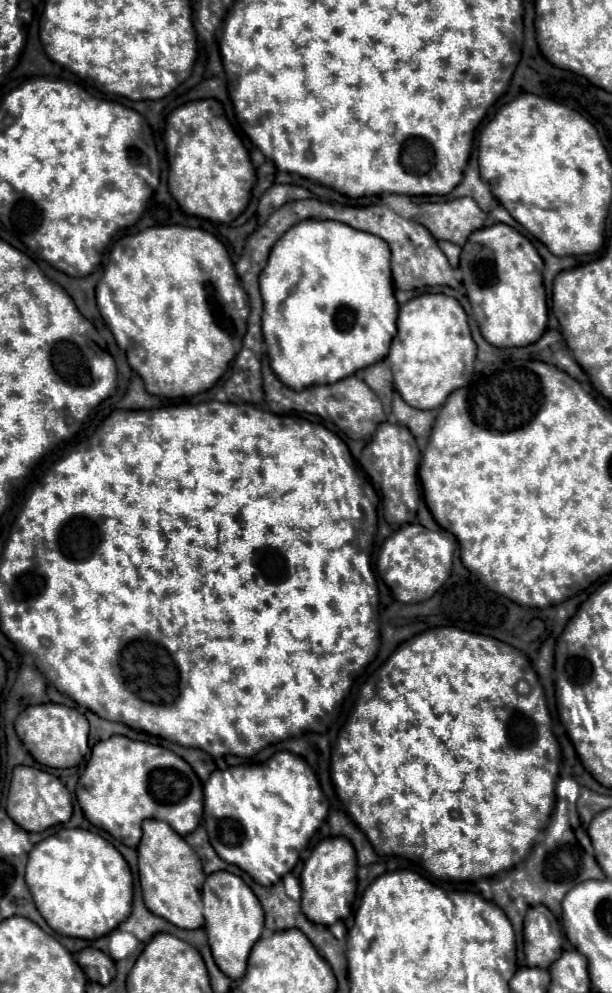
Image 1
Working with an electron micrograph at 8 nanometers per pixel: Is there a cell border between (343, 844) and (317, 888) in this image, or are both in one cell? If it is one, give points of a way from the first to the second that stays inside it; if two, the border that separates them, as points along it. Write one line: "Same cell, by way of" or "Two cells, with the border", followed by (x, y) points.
Same cell, by way of (316, 878)

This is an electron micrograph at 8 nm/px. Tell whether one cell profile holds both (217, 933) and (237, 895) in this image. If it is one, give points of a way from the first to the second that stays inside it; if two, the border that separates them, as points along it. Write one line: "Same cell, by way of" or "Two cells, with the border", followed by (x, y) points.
Same cell, by way of (221, 933)

